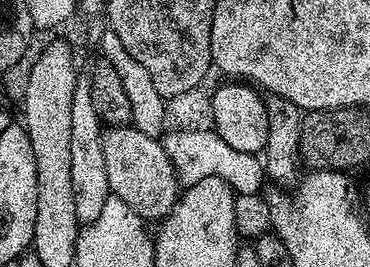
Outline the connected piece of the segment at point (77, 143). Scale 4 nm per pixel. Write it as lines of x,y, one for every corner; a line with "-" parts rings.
80,75
75,81
72,121
73,127
69,130
69,166
73,174
73,202
77,206
77,218
80,225
92,224
97,214
101,214
101,206
105,206
108,196
111,195
111,187
109,174
105,174
105,154
103,153
105,128
97,114
97,109
93,107
90,75

